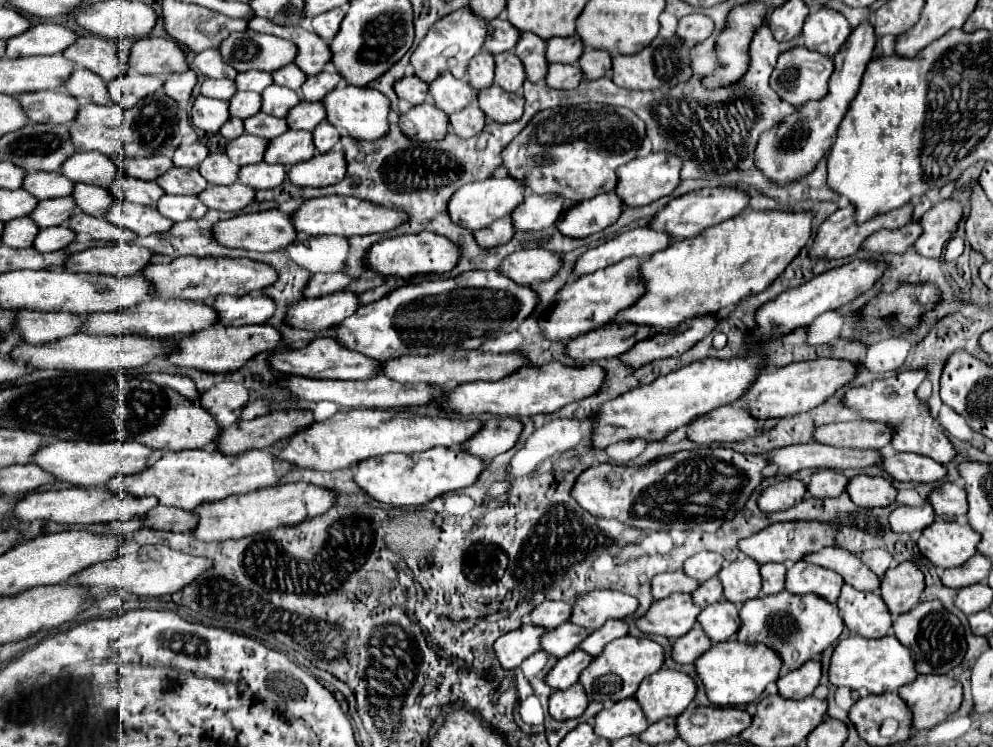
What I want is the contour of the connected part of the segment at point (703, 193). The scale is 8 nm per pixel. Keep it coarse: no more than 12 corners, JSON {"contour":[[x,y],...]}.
{"contour":[[740,188],[670,200],[650,228],[692,238],[748,208]]}

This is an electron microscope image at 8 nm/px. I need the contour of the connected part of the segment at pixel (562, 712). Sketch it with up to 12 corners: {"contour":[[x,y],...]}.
{"contour":[[576,682],[550,696],[550,716],[578,718],[590,698]]}

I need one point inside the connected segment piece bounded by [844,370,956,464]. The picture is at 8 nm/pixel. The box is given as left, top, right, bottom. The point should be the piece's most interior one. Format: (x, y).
(893, 400)

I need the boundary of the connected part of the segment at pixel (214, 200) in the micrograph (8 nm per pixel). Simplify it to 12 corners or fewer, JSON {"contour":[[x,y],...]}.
{"contour":[[208,186],[198,198],[208,208],[240,212],[254,200],[250,186]]}

